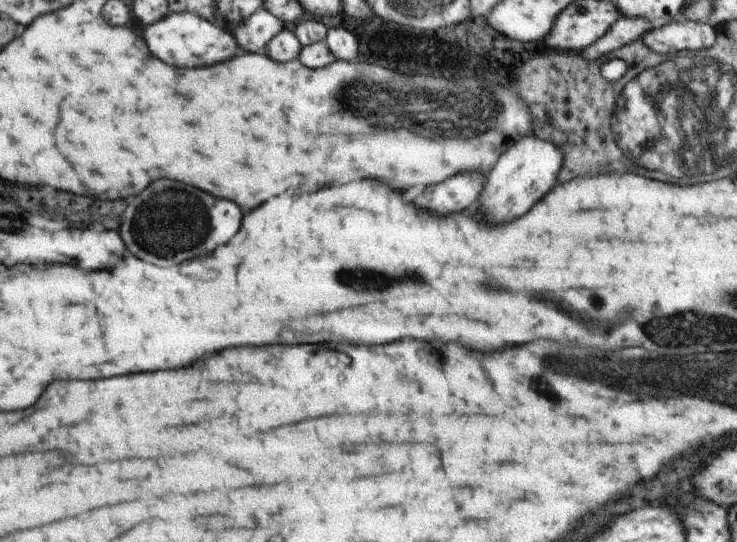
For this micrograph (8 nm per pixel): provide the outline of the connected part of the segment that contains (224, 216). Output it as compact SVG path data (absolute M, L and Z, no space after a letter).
M158 180L154 184L144 190L144 198L138 194L124 212L120 236L134 256L162 266L170 264L170 254L174 262L184 262L194 256L210 254L240 230L242 210L234 202L214 198L194 186L162 190L162 184L172 184L172 180Z

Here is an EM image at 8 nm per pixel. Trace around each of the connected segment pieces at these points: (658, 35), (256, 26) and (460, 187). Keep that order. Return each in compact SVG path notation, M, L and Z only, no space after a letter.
M679 17L666 25L651 28L641 39L650 50L664 57L665 54L682 51L713 49L716 29L708 22L701 23Z
M260 8L236 25L233 37L248 52L264 52L268 42L283 28L284 23L276 15Z
M458 174L442 184L430 186L424 194L416 196L414 206L422 210L436 212L440 216L448 216L450 212L462 212L470 204L474 204L482 190L480 174Z

